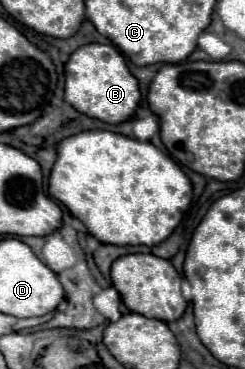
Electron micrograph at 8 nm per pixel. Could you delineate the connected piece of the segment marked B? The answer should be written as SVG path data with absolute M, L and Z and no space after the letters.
M85 44L69 56L65 64L65 100L75 110L107 124L119 124L133 116L139 98L137 78L129 72L123 54L113 44Z

